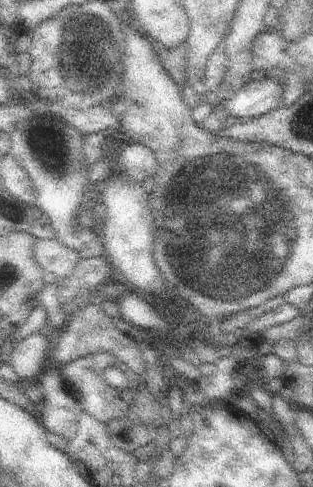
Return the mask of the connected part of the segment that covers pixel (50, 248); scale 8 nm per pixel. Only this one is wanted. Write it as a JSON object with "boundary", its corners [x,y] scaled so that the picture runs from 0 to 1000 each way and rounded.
{"boundary":[[[182,489],[169,493],[118,493],[112,497],[112,530],[137,559],[150,559],[157,571],[182,575],[188,583],[220,571],[220,563],[240,554],[246,538],[259,538],[252,522],[188,497]]]}

